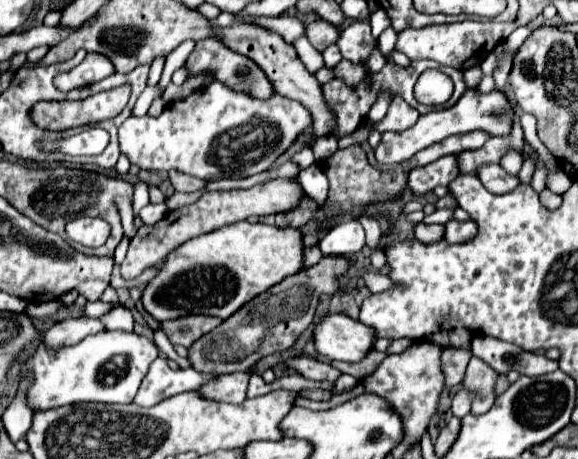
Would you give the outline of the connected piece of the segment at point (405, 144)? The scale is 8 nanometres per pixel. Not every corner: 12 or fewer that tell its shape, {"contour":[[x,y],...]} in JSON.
{"contour":[[467,89],[441,111],[383,133],[379,165],[399,165],[455,133],[507,137],[517,109],[499,89]]}

